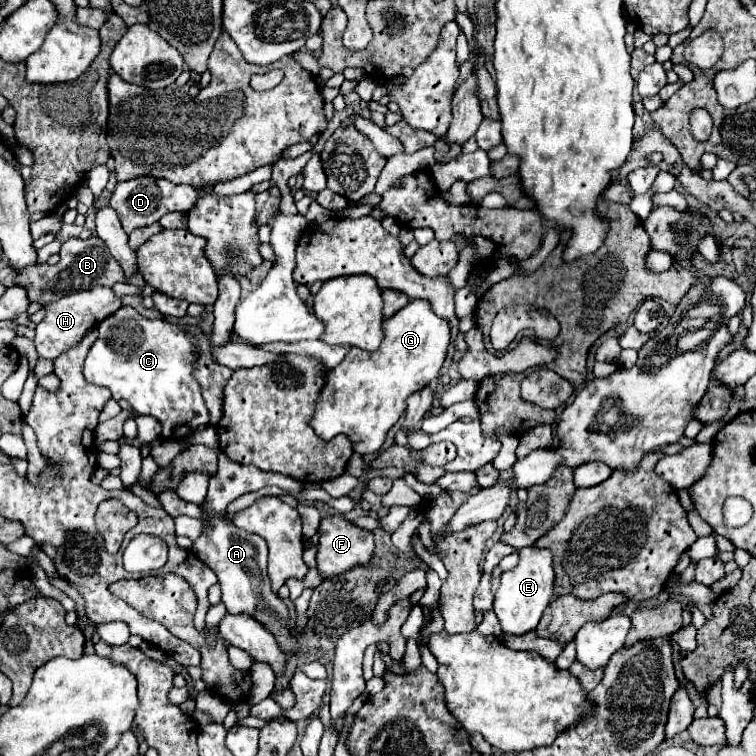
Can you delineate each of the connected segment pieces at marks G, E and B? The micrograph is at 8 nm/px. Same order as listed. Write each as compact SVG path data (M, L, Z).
M411 300L385 320L385 338L375 352L351 348L345 360L329 370L325 390L317 402L313 430L323 440L347 434L359 454L377 452L389 428L403 416L407 398L439 378L451 342L449 322L431 310L427 300Z
M525 546L519 554L519 564L513 570L503 572L501 586L495 592L493 612L497 614L503 632L507 634L525 634L537 628L545 608L555 598L555 572L553 572L553 554L551 550L541 550L537 546Z
M69 238L59 252L61 260L55 266L49 264L37 264L33 266L33 270L29 270L29 278L21 278L21 274L17 276L17 284L23 286L29 294L31 302L39 302L41 306L45 302L63 298L67 294L73 292L81 292L81 290L89 290L95 286L107 286L111 288L117 282L127 282L133 284L137 288L145 286L145 280L141 276L141 272L133 272L131 276L125 274L125 270L121 268L121 264L109 254L109 248L105 246L105 242L101 242L101 238L89 238L89 240L81 240L81 238Z

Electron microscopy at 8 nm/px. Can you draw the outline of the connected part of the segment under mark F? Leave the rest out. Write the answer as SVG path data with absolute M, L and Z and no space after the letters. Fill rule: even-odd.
M341 514L337 516L327 516L321 518L321 526L319 526L319 550L317 550L317 568L321 572L323 578L333 578L337 574L343 574L347 570L353 570L357 566L369 566L373 560L373 552L375 552L375 542L373 542L373 534L369 530L363 530L355 524L351 524L349 520L345 520Z

